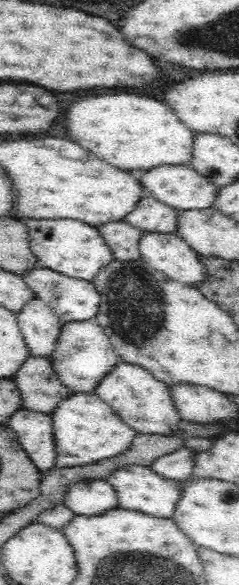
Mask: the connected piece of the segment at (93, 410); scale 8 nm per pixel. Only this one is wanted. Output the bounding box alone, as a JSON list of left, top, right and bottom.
[41,392,136,478]

